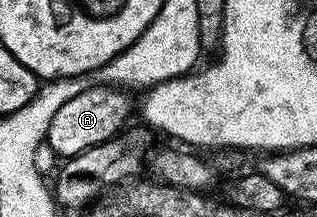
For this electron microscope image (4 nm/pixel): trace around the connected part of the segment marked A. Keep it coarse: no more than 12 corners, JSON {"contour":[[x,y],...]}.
{"contour":[[84,86],[53,113],[45,142],[71,159],[114,139],[130,94]]}

